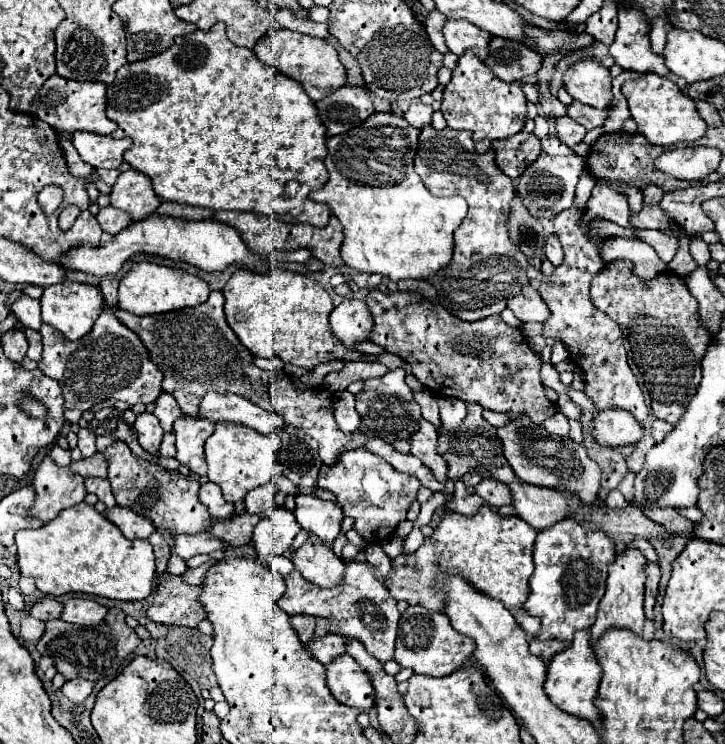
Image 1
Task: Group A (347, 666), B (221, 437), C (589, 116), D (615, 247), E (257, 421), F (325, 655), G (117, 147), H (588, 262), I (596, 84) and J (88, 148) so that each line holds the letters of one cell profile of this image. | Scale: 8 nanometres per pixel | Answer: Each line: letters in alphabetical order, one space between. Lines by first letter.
A
B
C
D
E
F
G J
H
I

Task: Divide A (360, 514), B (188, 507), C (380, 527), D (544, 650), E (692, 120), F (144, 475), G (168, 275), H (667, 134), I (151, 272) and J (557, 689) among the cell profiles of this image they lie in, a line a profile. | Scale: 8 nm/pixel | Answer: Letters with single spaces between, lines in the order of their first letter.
A C
B F
D
E H
G I
J

